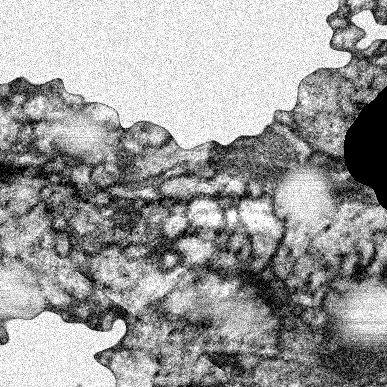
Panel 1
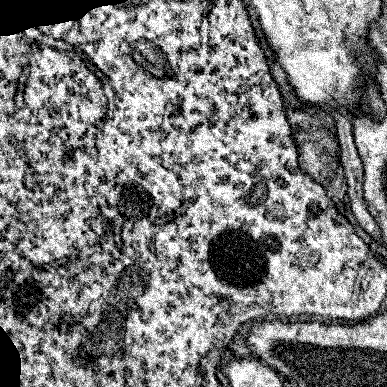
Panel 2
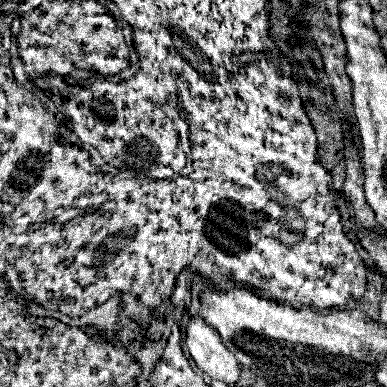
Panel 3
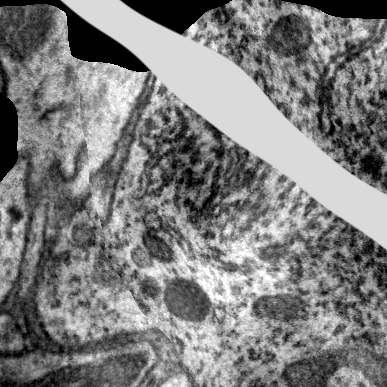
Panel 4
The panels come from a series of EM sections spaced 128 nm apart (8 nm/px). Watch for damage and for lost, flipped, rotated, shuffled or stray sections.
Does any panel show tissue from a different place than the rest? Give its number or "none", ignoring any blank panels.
1

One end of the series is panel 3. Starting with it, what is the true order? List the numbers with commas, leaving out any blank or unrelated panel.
3, 2, 4

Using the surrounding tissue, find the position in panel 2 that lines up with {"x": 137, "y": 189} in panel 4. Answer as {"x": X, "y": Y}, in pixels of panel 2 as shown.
{"x": 262, "y": 140}

